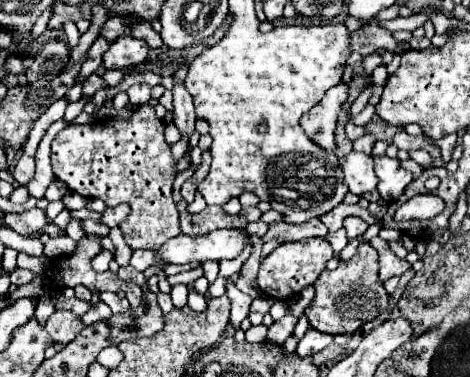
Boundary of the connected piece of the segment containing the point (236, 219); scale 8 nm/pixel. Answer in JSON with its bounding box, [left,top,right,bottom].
[177,200,261,236]

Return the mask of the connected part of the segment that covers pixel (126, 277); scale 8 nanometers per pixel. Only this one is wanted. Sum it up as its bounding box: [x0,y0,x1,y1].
[117,266,147,286]

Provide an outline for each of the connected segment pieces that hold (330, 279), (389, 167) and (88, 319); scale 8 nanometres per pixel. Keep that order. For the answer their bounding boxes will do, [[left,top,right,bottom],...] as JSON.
[[305,242,389,334],[375,156,413,202],[83,302,111,326]]

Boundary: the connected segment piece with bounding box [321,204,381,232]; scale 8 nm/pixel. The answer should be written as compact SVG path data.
M339 204L339 206L335 206L331 212L323 214L323 216L321 216L321 222L333 232L333 230L339 230L339 228L341 228L341 224L343 224L343 220L345 220L347 216L359 216L359 218L363 218L367 224L373 224L373 222L379 222L379 224L381 224L381 220L375 220L375 218L369 214L369 210L365 210L365 208L357 206L357 204L355 204L355 206Z

